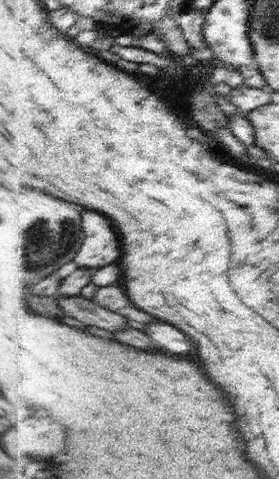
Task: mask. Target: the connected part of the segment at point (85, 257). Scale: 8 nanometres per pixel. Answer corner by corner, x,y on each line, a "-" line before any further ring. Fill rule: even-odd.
87,211
85,213
85,231
87,231
87,239
85,239
85,245
76,261
79,263
79,267
102,268
115,263
123,255
119,233
115,231
113,223
105,215

